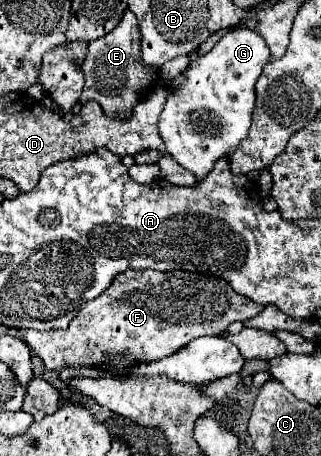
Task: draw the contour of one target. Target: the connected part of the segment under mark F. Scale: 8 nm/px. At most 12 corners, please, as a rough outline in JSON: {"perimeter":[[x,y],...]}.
{"perimeter":[[126,270],[66,330],[48,370],[162,360],[262,304],[198,272]]}

